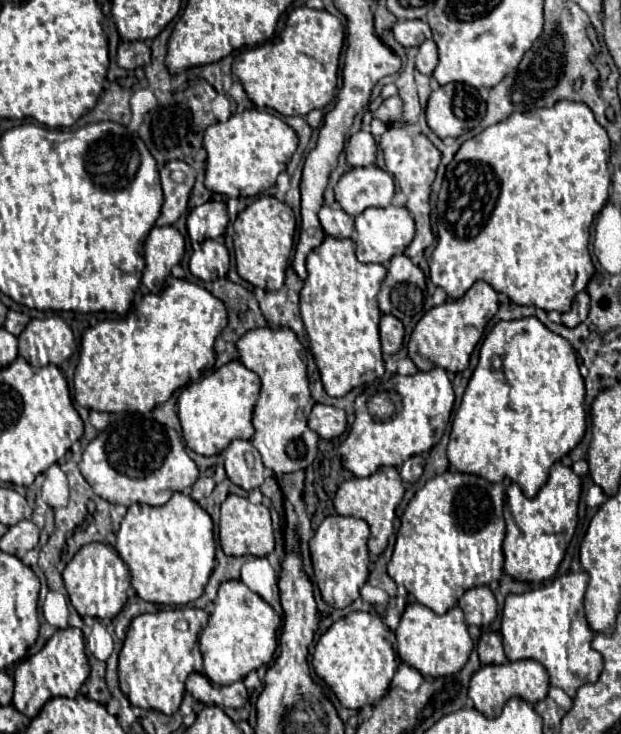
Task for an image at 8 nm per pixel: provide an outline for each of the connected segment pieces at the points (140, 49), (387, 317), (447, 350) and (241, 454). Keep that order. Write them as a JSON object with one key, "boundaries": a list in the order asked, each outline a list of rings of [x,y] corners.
{"boundaries":[[[[120,42],[118,46],[118,66],[134,70],[150,62],[150,48],[146,42]]],[[[384,314],[380,320],[380,338],[382,338],[384,354],[396,354],[404,344],[402,322],[392,314]]],[[[476,282],[462,300],[448,300],[440,306],[428,310],[420,322],[416,324],[410,340],[408,340],[408,356],[418,366],[418,370],[428,372],[432,368],[444,368],[452,374],[462,372],[476,344],[482,340],[486,324],[498,312],[498,294],[490,284]]],[[[234,440],[224,450],[224,468],[228,478],[244,490],[258,488],[264,482],[264,464],[250,440]]]]}

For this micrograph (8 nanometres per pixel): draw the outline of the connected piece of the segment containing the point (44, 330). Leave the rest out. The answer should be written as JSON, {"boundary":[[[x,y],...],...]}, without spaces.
{"boundary":[[[58,318],[30,320],[18,336],[18,354],[34,368],[48,364],[60,366],[74,352],[74,336],[70,326]]]}

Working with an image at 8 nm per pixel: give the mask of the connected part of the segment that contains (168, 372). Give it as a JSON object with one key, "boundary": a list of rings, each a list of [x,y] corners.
{"boundary":[[[170,276],[166,278],[164,292],[146,294],[132,314],[116,320],[104,320],[84,332],[80,346],[80,362],[74,374],[74,398],[80,406],[88,410],[148,414],[156,406],[164,404],[176,390],[184,388],[194,380],[200,380],[204,372],[210,372],[214,368],[214,340],[224,328],[226,308],[222,300],[218,300],[198,284]]]}

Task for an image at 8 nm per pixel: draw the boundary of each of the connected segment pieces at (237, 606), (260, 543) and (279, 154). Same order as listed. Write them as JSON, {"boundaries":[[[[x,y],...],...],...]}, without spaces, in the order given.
{"boundaries":[[[[240,580],[222,582],[218,598],[214,600],[214,612],[208,618],[208,626],[200,634],[200,652],[204,656],[204,674],[208,680],[216,686],[226,686],[240,682],[248,672],[266,666],[278,644],[278,624],[280,616],[256,592],[246,588],[246,584]]],[[[230,494],[220,510],[220,546],[228,556],[268,556],[274,552],[274,530],[270,512],[264,504],[250,504],[242,496]]],[[[244,110],[238,114],[232,114],[226,122],[216,122],[206,128],[204,132],[204,148],[208,152],[206,160],[206,188],[222,195],[225,202],[229,198],[254,198],[264,194],[276,184],[276,178],[280,172],[286,170],[292,154],[296,152],[298,138],[296,132],[282,122],[278,116],[270,112],[258,112],[258,110]]]]}

